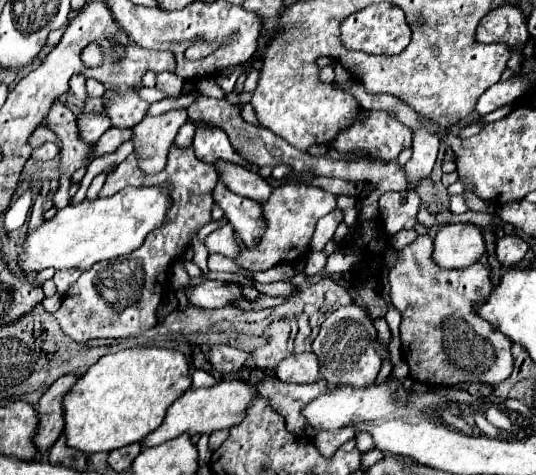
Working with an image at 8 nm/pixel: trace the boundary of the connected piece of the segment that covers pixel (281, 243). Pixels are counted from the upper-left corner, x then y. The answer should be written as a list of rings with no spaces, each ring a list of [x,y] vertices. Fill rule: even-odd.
[[[296,182],[274,188],[268,202],[260,202],[260,206],[266,218],[266,230],[260,236],[260,242],[256,244],[256,248],[248,250],[248,246],[244,246],[244,242],[240,242],[234,234],[234,240],[240,246],[240,252],[234,258],[234,262],[240,264],[244,270],[252,270],[252,272],[264,272],[280,262],[294,262],[294,260],[306,258],[310,254],[310,240],[312,240],[316,222],[328,212],[338,208],[334,194],[324,192],[316,186],[306,186]],[[290,252],[300,252],[300,254],[290,254]]]

